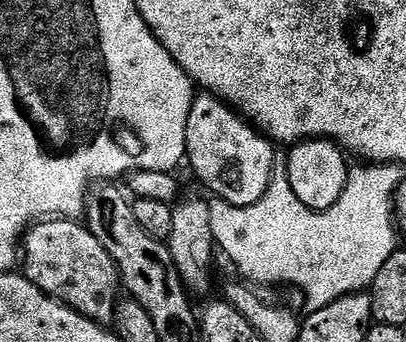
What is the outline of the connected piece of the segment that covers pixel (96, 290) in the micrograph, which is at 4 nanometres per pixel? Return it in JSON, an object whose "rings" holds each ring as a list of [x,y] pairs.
{"rings":[[[46,218],[35,222],[27,228],[20,248],[24,253],[24,264],[26,260],[26,279],[45,296],[67,304],[97,324],[106,326],[113,321],[114,306],[120,299],[118,267],[85,223],[74,218]]]}

